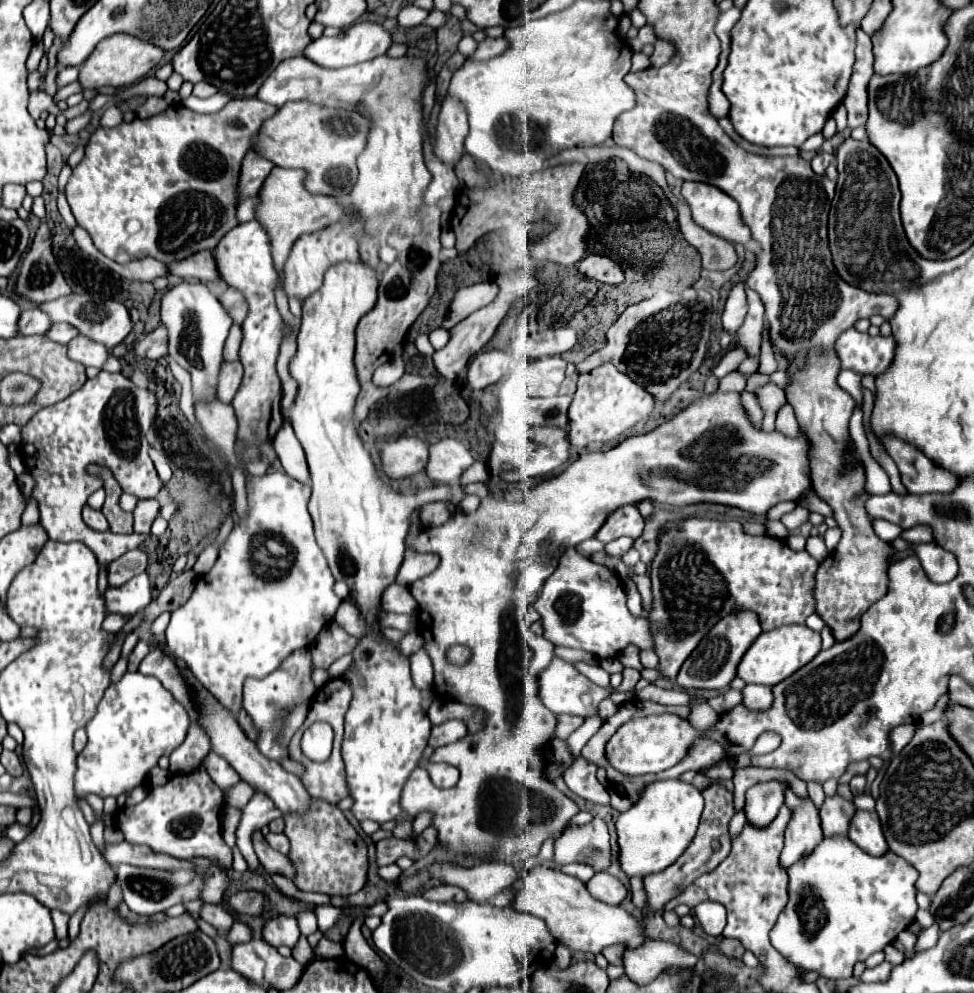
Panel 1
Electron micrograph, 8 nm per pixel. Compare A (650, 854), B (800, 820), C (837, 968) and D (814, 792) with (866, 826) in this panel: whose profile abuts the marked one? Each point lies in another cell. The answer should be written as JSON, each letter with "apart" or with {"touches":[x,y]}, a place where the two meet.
{"A":"apart","B":"apart","C":{"touches":[866,851]},"D":"apart"}

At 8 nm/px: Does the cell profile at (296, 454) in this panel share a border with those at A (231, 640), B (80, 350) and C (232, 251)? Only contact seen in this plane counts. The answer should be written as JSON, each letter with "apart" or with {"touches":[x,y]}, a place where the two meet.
{"A":{"touches":[295,478]},"B":"apart","C":{"touches":[279,430]}}

